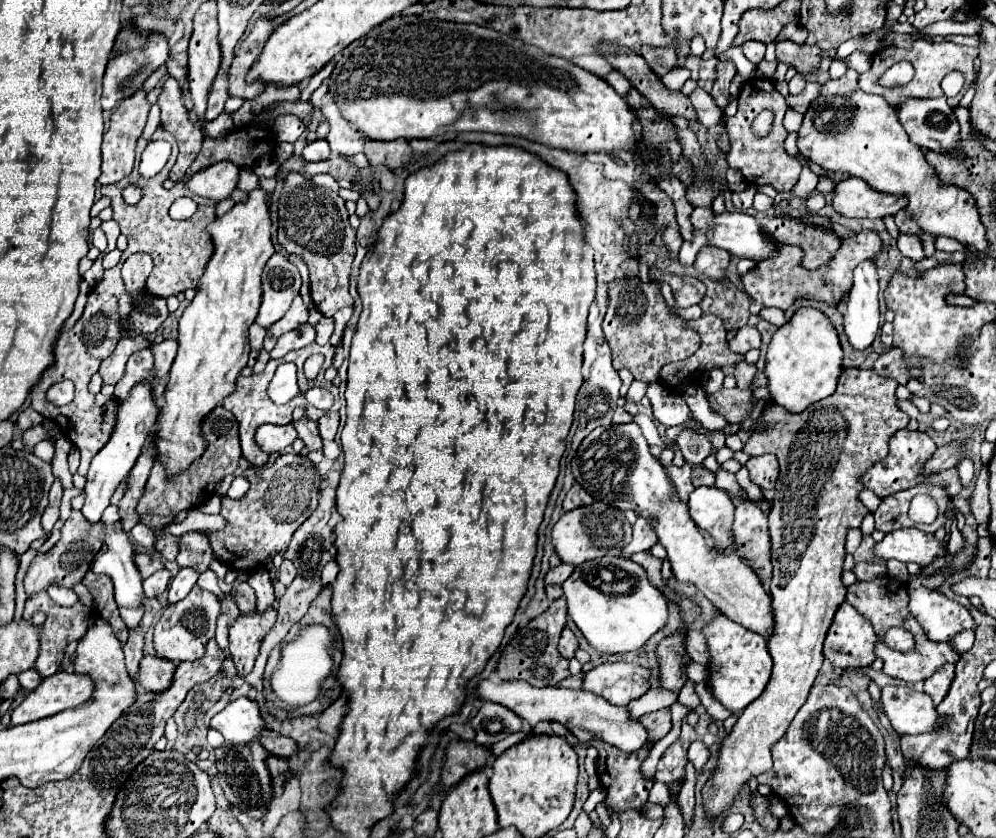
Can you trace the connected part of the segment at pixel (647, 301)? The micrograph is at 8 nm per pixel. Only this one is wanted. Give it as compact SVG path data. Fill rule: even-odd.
M623 277L609 285L609 311L603 321L603 331L617 371L629 369L637 381L657 381L663 365L687 359L701 345L699 335L681 325L683 319L669 313L657 283L643 283L639 277Z

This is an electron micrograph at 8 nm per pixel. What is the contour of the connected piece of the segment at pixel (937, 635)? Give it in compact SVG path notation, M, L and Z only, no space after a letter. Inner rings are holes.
M917 577L909 581L907 591L909 611L921 623L931 641L950 641L963 630L975 631L975 622L961 603L951 601L937 591L925 589Z

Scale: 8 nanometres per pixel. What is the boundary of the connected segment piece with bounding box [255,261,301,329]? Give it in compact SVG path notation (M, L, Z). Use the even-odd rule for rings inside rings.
M279 261L279 263L281 267L269 269L269 275L277 275L277 285L269 281L269 287L265 287L261 309L255 321L257 325L265 329L271 327L275 321L279 321L287 313L291 301L299 295L299 289L301 289L301 275L297 267L287 261ZM283 263L287 263L287 267Z

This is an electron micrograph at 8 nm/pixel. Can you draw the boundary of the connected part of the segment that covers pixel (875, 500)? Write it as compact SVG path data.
M861 491L861 495L859 495L859 499L861 499L861 503L869 509L869 511L875 511L877 507L879 507L879 503L881 503L881 499L875 495L875 493L871 493L871 491Z

